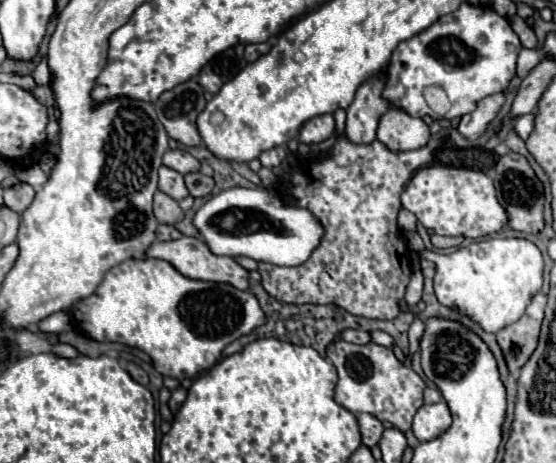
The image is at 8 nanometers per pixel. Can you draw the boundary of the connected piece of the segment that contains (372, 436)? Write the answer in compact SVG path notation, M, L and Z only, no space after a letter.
M360 413L358 415L358 425L360 425L360 433L362 433L362 443L366 447L374 447L380 437L382 437L382 421L378 421L374 415L370 413Z

